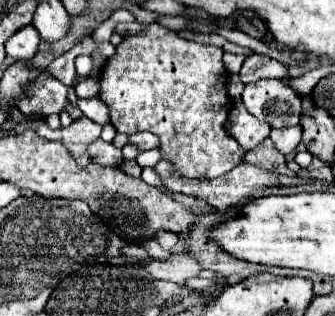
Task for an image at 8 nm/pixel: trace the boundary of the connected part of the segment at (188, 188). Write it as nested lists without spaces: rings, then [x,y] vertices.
[[[159,161],[155,165],[155,171],[163,177],[163,183],[165,183],[165,191],[171,191],[171,193],[183,193],[183,195],[195,195],[195,197],[201,197],[205,199],[209,205],[213,205],[215,209],[219,209],[221,213],[233,209],[233,207],[241,207],[249,201],[249,195],[253,193],[259,193],[259,191],[265,191],[265,189],[273,189],[273,187],[279,187],[279,181],[277,177],[263,169],[263,167],[257,167],[257,165],[251,165],[247,161],[241,161],[237,167],[233,167],[229,173],[221,175],[219,179],[189,179],[189,177],[183,177],[175,171],[173,163],[169,161]]]

